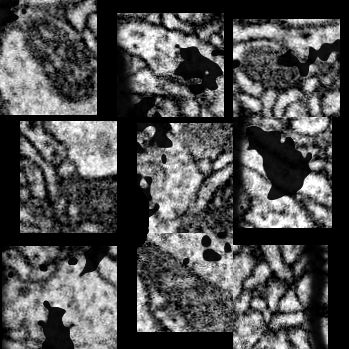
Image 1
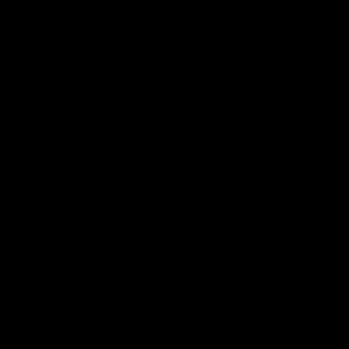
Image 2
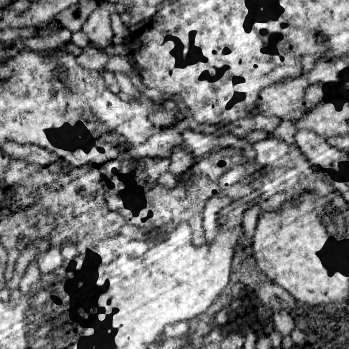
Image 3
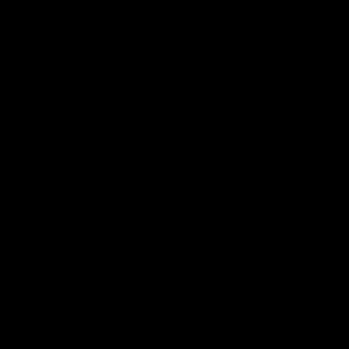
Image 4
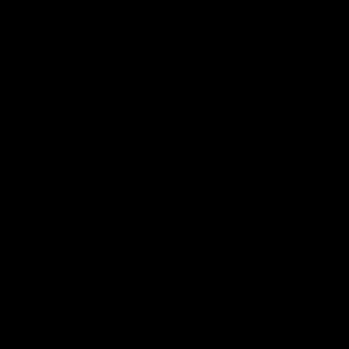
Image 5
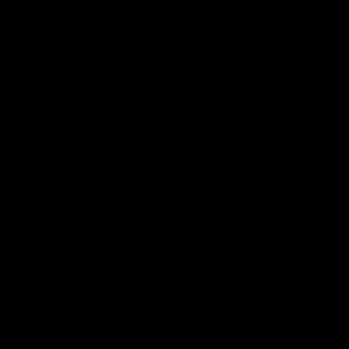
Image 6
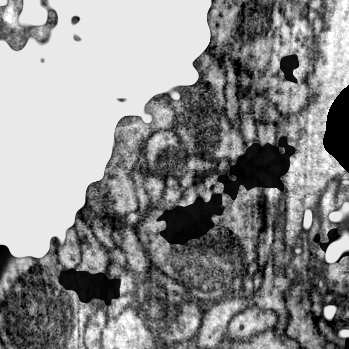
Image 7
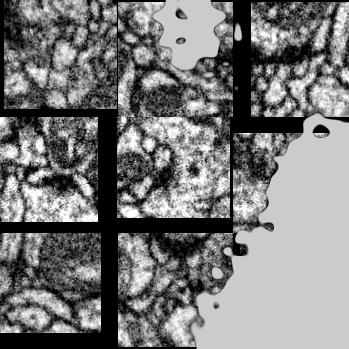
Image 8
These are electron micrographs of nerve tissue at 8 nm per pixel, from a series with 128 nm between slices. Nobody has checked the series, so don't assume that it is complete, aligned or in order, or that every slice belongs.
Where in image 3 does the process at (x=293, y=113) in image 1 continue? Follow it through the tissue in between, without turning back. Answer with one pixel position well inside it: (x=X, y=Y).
(x=316, y=93)

